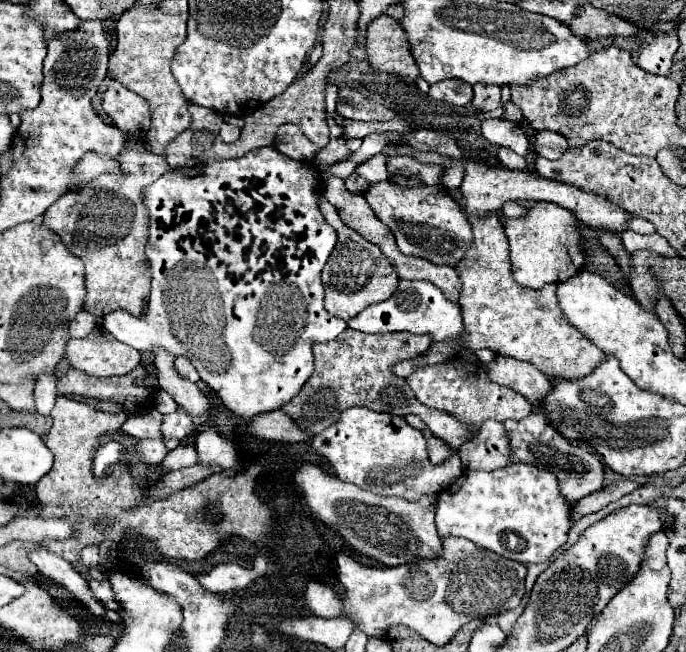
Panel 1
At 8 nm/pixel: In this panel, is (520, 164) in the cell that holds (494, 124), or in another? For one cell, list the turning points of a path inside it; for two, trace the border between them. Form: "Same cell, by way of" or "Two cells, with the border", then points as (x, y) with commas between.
Two cells, with the border (500, 147), (506, 147), (507, 149), (511, 149), (511, 151), (514, 151), (515, 153), (517, 153), (517, 155), (526, 156)

